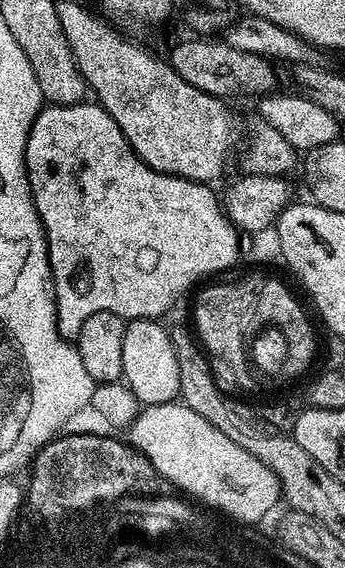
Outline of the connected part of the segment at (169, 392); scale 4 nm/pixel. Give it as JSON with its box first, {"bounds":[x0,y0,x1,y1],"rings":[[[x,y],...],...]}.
{"bounds":[122,320,180,405],"rings":[[[129,320],[122,342],[123,383],[137,396],[141,405],[170,404],[180,395],[178,358],[174,354],[172,337],[167,327],[155,320]]]}

